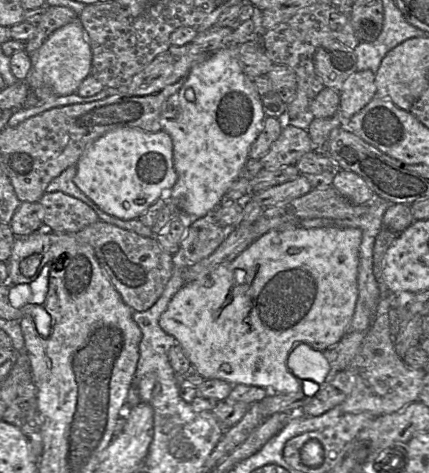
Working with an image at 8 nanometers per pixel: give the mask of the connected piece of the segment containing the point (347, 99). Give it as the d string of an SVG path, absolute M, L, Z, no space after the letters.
M371 70L356 71L345 83L340 93L338 114L347 122L377 96L376 74Z

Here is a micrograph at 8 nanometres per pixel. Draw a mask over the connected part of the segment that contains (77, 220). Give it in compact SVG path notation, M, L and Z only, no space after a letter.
M61 191L45 192L39 203L44 211L43 226L53 232L76 233L99 220L93 208Z

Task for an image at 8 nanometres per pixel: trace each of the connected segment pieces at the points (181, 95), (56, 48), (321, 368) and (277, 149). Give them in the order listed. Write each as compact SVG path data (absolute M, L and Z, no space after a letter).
M248 19L245 22L239 24L237 27L233 29L233 33L231 34L231 42L229 46L226 46L222 49L219 49L211 54L208 55L208 57L202 61L201 63L194 66L190 72L188 77L186 78L184 84L178 91L178 93L170 96L167 100L169 105L171 105L174 110L176 110L176 117L174 119L168 119L165 117L160 117L159 122L161 125L161 128L164 132L168 133L169 136L172 139L173 143L173 165L177 172L178 179L174 186L168 191L165 197L175 202L179 208L182 210L183 214L186 214L191 219L201 218L206 215L212 214L213 211L217 209L217 207L220 204L220 201L224 194L227 192L227 190L230 188L230 186L233 184L234 181L236 181L239 178L239 174L241 169L243 168L244 164L249 159L249 149L253 142L258 137L259 133L263 130L264 127L264 120L266 118L263 105L261 101L261 96L257 92L254 84L251 81L251 78L248 77L241 69L241 66L238 62L238 60L234 57L232 57L232 49L230 49L231 46L237 46L245 43L246 41L253 39L254 37L254 22L252 19Z
M74 21L55 30L30 59L31 69L24 80L29 90L49 86L57 96L67 96L76 94L80 84L90 75L92 51L80 22Z
M298 344L288 355L286 361L290 372L299 379L309 379L320 387L326 383L325 377L330 370L329 363L323 352L308 344Z
M283 125L279 138L259 161L263 169L277 169L282 166L296 165L303 155L311 151L312 143L307 130Z

